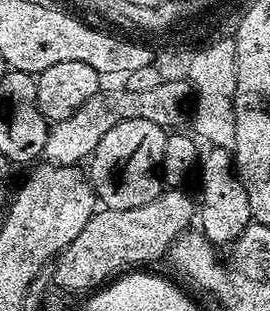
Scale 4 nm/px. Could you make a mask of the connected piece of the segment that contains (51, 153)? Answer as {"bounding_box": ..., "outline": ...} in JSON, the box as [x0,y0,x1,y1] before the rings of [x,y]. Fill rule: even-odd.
{"bounding_box":[42,78,192,166],"outline":[[[163,78],[160,86],[156,86],[152,90],[128,90],[124,86],[118,86],[118,88],[103,87],[96,94],[92,94],[92,98],[88,98],[88,102],[84,102],[84,106],[80,106],[80,110],[76,110],[76,114],[71,114],[69,118],[63,120],[53,121],[49,125],[50,133],[44,142],[42,156],[45,163],[48,164],[73,164],[78,166],[87,158],[93,156],[96,146],[100,146],[100,138],[104,138],[104,134],[108,134],[108,130],[112,130],[112,126],[116,126],[120,122],[129,122],[132,118],[144,118],[144,122],[156,122],[156,126],[161,128],[178,130],[183,127],[182,123],[185,120],[187,123],[191,112],[192,89],[189,79],[186,78],[182,78],[182,80]]]}

